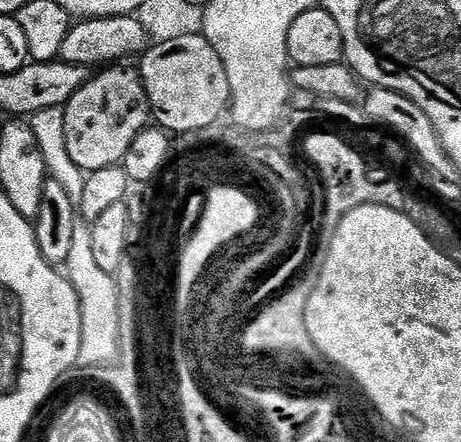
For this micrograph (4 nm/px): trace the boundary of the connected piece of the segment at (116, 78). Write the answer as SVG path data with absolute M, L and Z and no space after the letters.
M106 66L95 71L76 94L64 105L64 138L68 141L68 154L72 154L72 162L89 174L104 170L105 167L121 165L125 161L128 150L137 136L144 131L152 120L150 99L141 75L126 66Z

